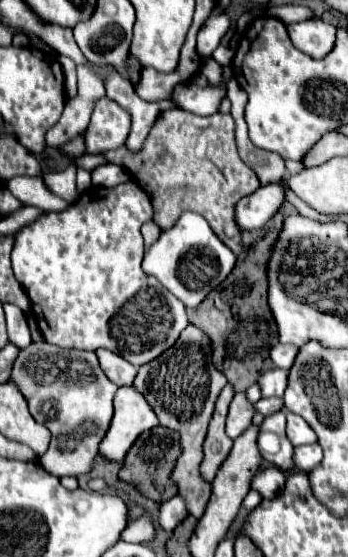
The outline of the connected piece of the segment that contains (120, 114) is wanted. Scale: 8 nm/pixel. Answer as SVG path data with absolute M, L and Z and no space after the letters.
M101 97L93 105L89 127L85 129L85 153L103 155L125 145L131 133L131 115L109 97Z

